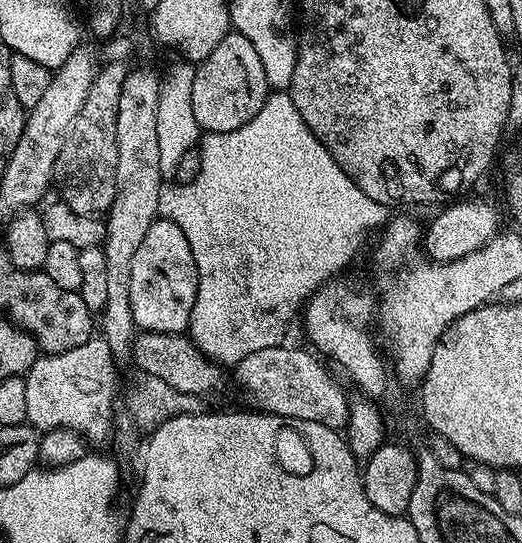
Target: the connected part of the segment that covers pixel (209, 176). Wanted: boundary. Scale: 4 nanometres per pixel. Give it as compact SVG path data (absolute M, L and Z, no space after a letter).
M285 91L270 92L265 100L265 106L243 127L230 133L205 133L199 142L201 151L201 170L194 181L186 181L173 185L166 184L159 195L158 214L164 220L175 223L183 235L187 235L187 243L191 246L191 255L195 255L195 267L199 275L199 287L195 295L195 307L191 311L191 319L187 330L188 336L195 342L197 348L206 357L218 362L236 363L255 351L263 351L263 347L275 347L286 340L285 328L293 317L293 312L300 310L305 302L326 284L336 278L337 273L357 252L365 241L365 236L372 229L380 230L390 220L391 213L386 206L381 205L371 195L367 195L355 182L344 173L341 164L323 147L323 143L303 123L293 98Z

